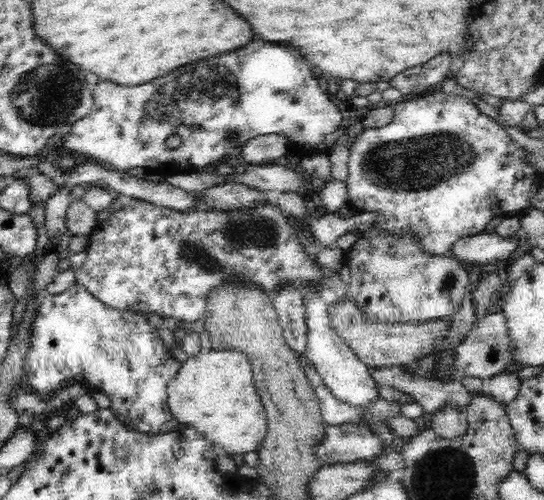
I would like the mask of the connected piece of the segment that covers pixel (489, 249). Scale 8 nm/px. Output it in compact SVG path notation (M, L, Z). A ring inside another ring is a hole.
M519 229L518 238L504 238L496 232L481 232L471 237L458 239L452 246L447 255L455 257L461 262L486 264L501 261L511 257L517 247L519 247L519 235L522 232Z

